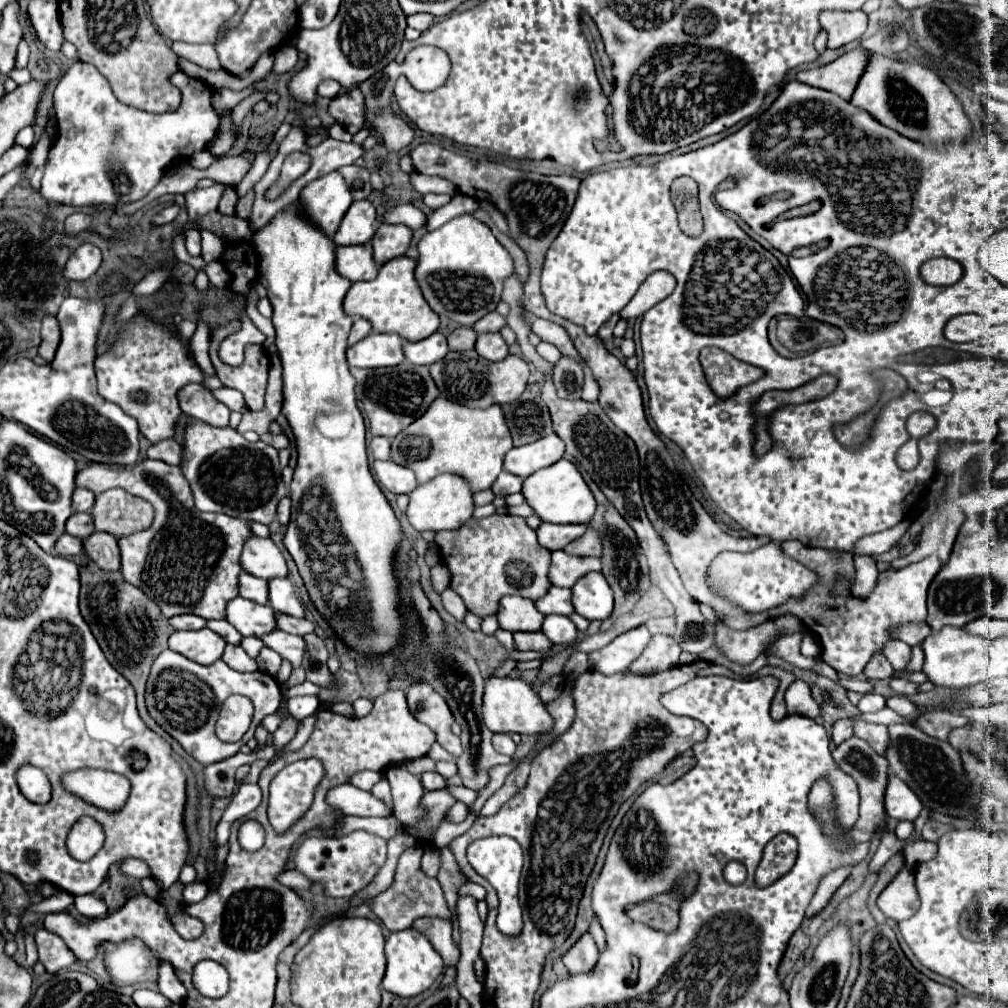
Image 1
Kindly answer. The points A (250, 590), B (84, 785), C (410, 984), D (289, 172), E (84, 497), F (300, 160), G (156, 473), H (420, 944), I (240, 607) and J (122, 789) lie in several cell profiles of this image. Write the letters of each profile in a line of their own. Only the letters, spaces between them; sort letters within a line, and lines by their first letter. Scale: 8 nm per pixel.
A
B J
C H
D F
E
G
I

